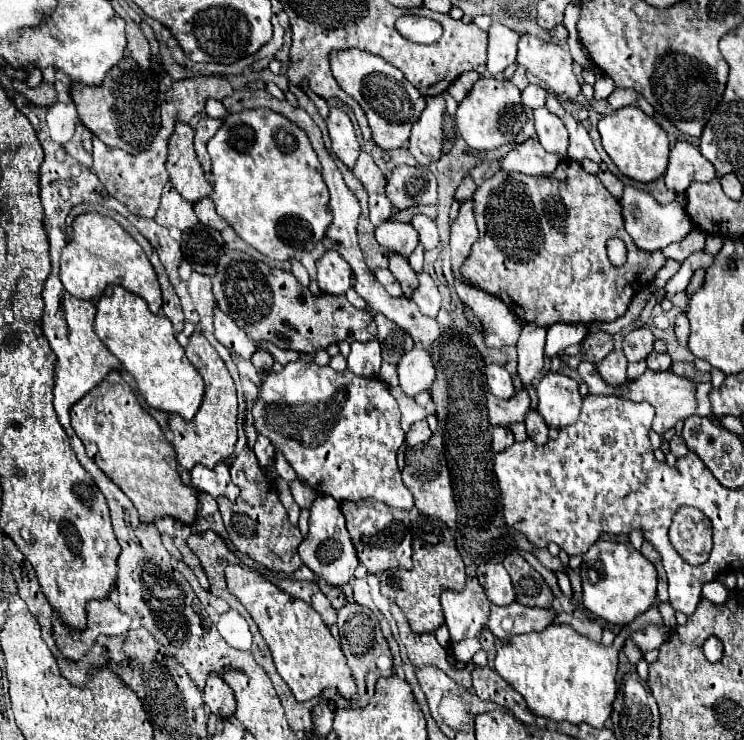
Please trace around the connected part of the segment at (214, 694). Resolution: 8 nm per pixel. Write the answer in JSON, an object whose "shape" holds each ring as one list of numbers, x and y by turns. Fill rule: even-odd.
{"shape":[[221,676,207,678,207,686,203,690,203,700,209,706,209,710,223,720,227,720,235,714,235,708,237,708,235,696,233,696,231,688,221,680]]}

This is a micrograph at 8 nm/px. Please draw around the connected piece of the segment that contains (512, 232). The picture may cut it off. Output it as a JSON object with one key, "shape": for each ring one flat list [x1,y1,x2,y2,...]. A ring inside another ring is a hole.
{"shape":[[563,158,557,170,549,176,523,176,497,172,485,180,473,194,475,218,479,228,479,240,473,244,471,254,465,258,461,272,471,286,505,300,511,310,527,324,551,326,557,322,589,324,611,322,613,316,623,316,637,288,645,288,655,280,655,274,663,268,663,252,643,252,635,248,635,242,627,234,621,216,621,204,601,184,599,176,587,174,579,162],[609,238,621,238,627,246,627,264,615,268,605,250]]}

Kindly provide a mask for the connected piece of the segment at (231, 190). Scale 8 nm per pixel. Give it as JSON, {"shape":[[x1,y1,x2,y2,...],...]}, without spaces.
{"shape":[[255,108,239,114,229,114,219,132,207,142,213,162,213,192,211,200,217,212,247,244,273,260,291,260,301,252,311,250,323,240,331,214,327,210,329,192,321,178,321,164,307,140,307,134,289,122,285,116,269,110]]}

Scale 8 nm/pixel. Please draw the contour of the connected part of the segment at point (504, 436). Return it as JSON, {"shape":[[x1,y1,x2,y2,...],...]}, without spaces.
{"shape":[[503,426,493,428,493,434,491,434,491,448,493,448,495,454,507,450,513,442,515,442,515,440,513,440,513,434,511,434,509,428,503,428]]}

